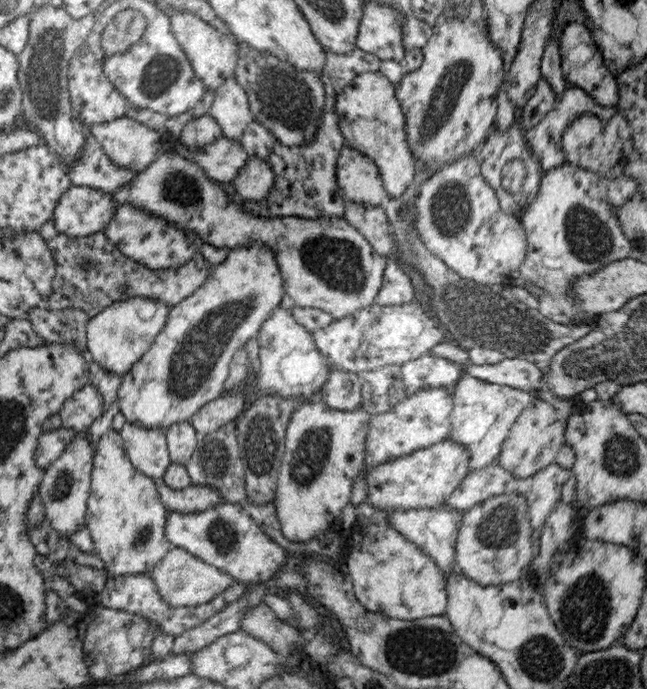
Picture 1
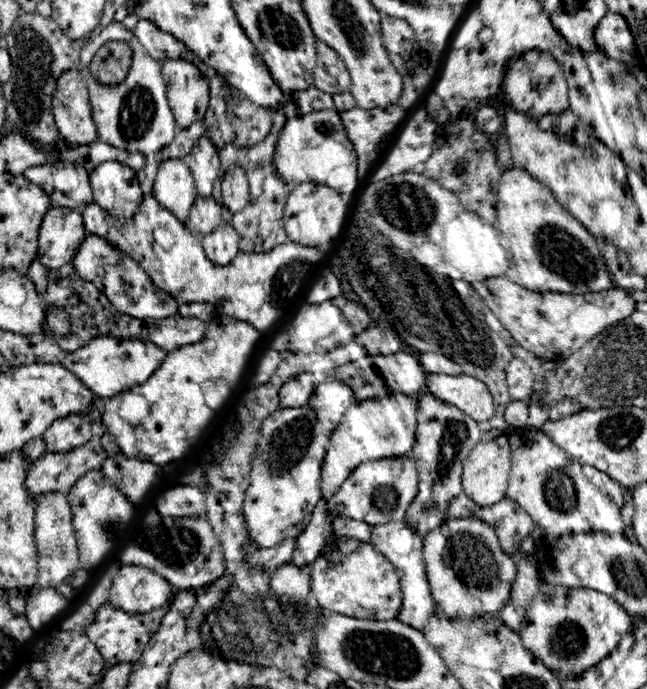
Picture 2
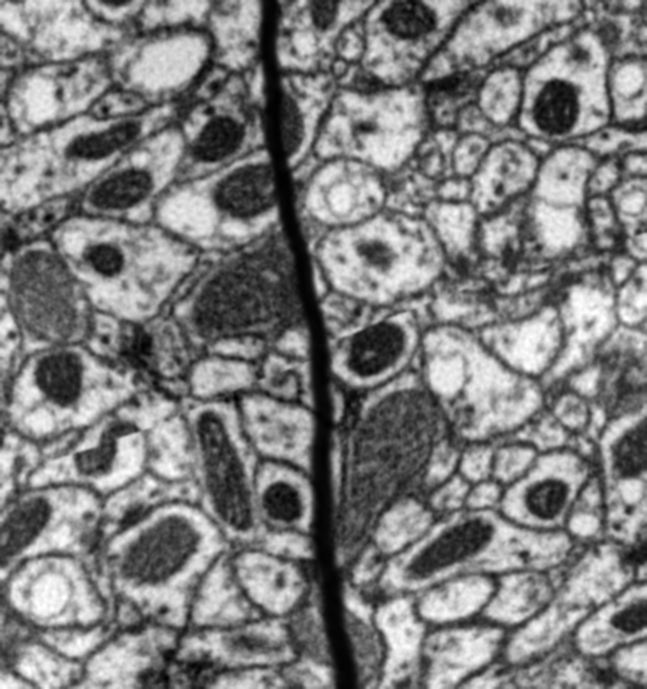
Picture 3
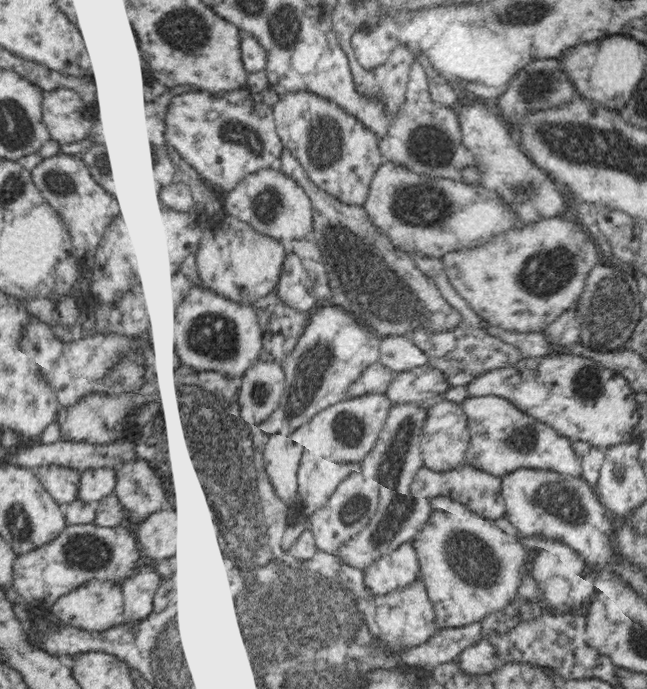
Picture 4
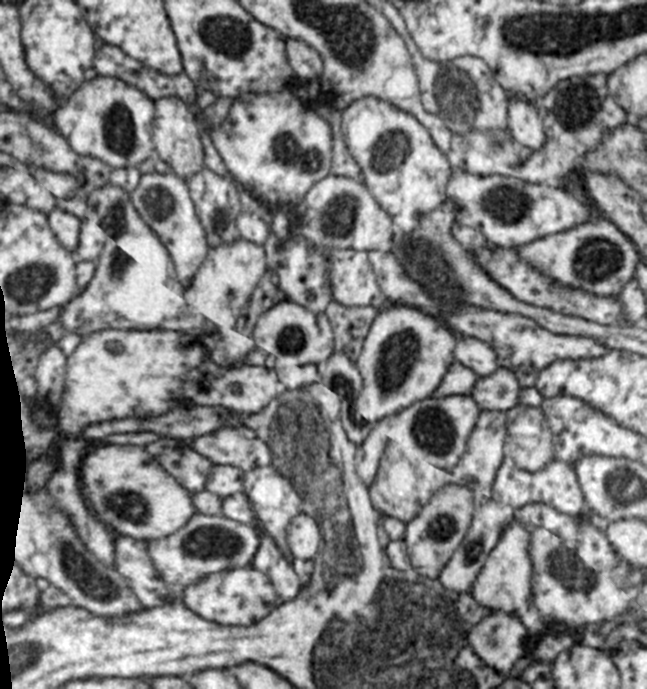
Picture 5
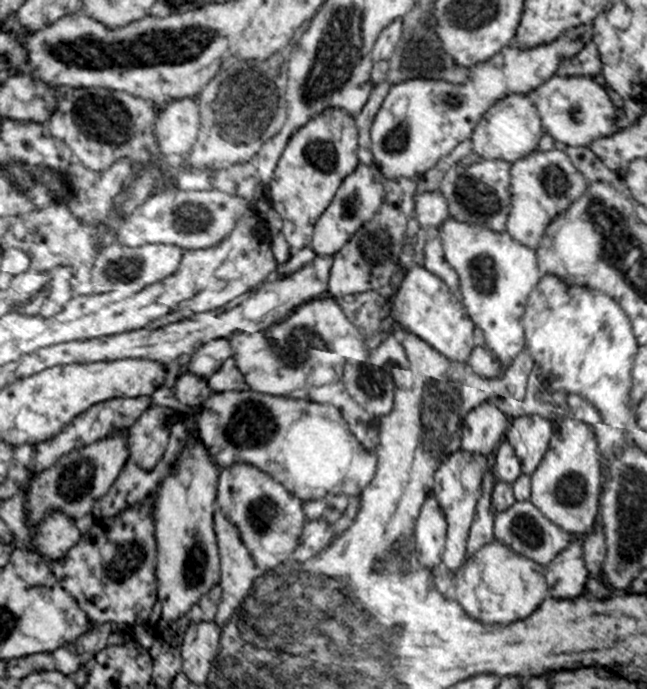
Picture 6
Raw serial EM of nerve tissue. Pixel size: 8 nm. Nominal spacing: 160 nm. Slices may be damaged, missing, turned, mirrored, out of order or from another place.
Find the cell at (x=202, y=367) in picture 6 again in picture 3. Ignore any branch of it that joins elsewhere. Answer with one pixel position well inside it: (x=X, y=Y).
(x=249, y=347)

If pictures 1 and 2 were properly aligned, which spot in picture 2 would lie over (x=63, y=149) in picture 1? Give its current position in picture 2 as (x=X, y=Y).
(x=56, y=176)

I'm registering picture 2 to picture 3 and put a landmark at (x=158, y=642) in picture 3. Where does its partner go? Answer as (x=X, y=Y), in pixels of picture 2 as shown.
(x=468, y=660)

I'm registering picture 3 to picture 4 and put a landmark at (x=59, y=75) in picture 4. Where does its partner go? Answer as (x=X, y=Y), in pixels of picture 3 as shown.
(x=508, y=60)

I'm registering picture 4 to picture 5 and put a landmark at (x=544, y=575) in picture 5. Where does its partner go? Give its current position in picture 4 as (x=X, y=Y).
(x=449, y=569)

